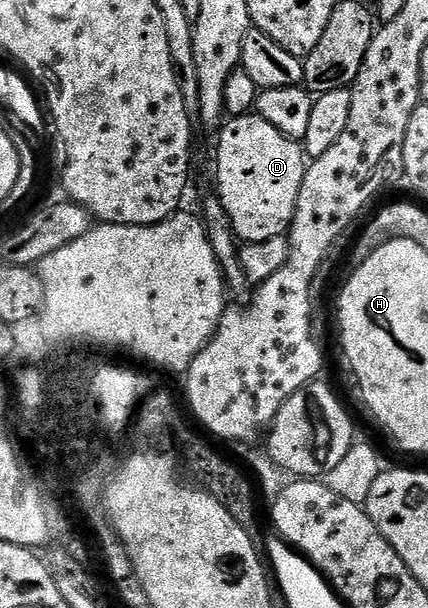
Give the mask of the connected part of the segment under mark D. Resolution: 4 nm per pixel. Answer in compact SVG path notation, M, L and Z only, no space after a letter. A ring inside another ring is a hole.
M258 115L229 117L217 135L215 196L223 203L238 238L248 243L288 234L307 168L304 148Z

